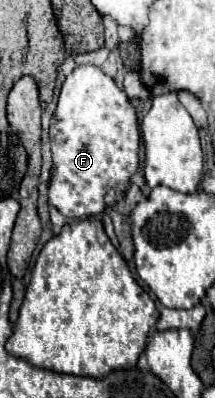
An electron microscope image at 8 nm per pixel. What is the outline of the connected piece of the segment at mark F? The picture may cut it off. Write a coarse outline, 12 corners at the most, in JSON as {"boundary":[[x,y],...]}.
{"boundary":[[99,65],[63,81],[49,203],[81,219],[139,165],[137,115]]}

